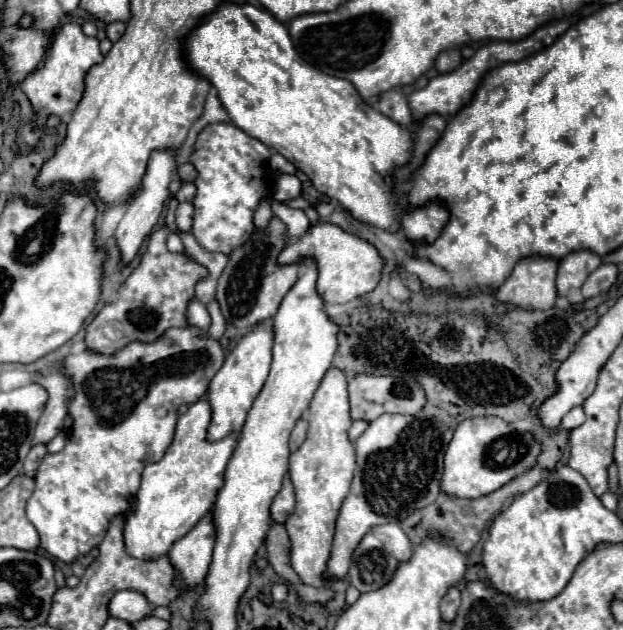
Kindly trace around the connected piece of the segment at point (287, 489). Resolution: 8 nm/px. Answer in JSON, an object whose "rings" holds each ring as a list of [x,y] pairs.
{"rings":[[[285,476],[283,488],[273,498],[273,504],[271,504],[271,520],[283,524],[287,520],[287,514],[291,514],[293,508],[295,508],[295,494],[293,494],[293,486],[291,486],[289,476]]]}

